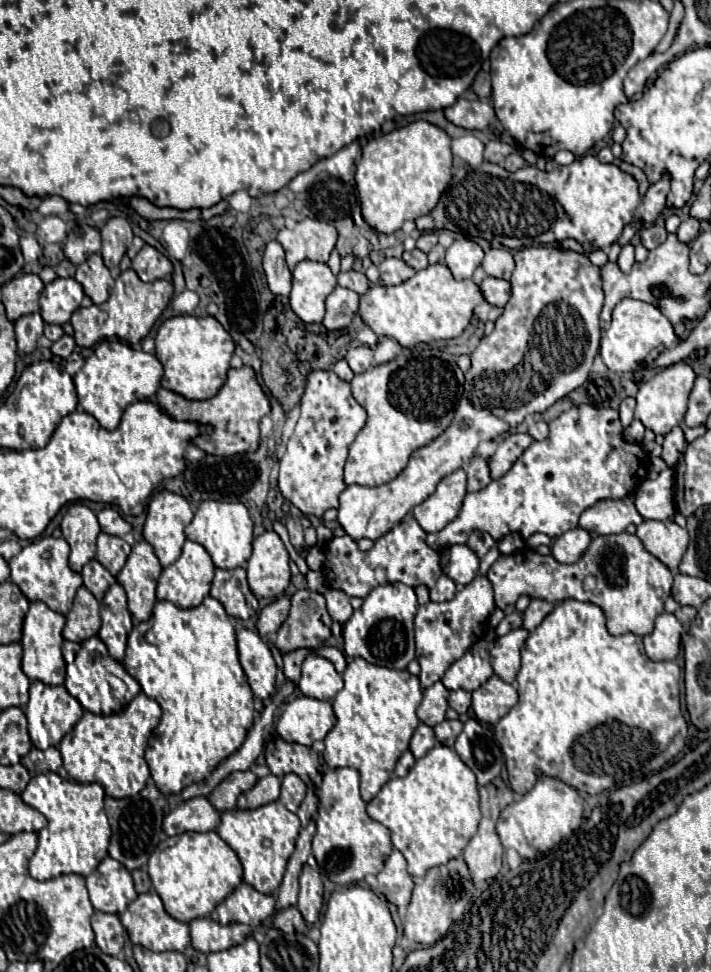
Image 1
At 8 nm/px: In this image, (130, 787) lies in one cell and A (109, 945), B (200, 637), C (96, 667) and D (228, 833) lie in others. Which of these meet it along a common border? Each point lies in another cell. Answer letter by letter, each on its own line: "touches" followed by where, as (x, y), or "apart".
A: apart
B: touches (152, 731)
C: touches (113, 712)
D: apart

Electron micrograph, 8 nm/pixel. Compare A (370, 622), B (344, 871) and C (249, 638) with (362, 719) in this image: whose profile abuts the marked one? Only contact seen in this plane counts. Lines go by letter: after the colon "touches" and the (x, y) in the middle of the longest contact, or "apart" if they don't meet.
A: touches (379, 664)
B: touches (359, 778)
C: apart

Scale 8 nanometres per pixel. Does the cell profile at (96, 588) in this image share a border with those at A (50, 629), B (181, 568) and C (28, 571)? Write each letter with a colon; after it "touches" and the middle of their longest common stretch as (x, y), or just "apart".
A: apart
B: apart
C: touches (82, 578)

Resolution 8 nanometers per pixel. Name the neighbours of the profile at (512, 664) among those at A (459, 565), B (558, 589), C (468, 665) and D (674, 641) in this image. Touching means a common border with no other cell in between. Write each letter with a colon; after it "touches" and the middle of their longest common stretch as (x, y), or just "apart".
A: apart
B: apart
C: touches (490, 660)
D: apart

